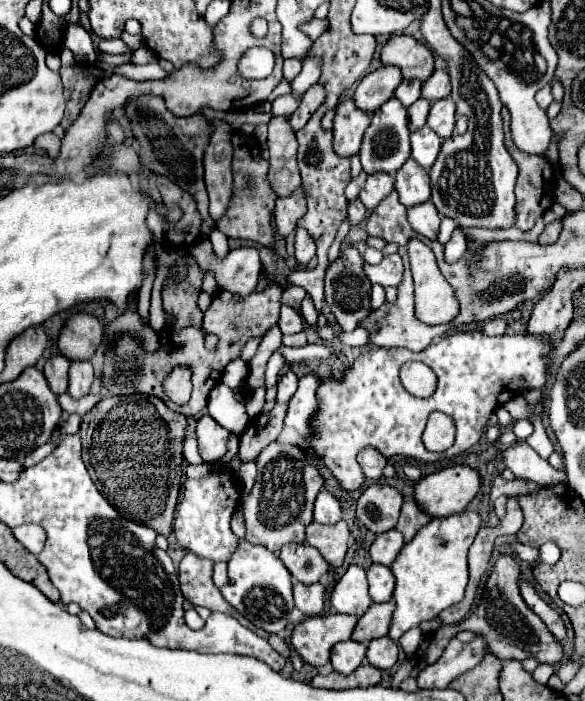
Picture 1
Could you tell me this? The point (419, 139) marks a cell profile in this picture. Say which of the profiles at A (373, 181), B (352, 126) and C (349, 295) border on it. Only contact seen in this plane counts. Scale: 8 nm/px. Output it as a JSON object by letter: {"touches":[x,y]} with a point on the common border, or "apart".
{"A":"apart","B":"apart","C":"apart"}

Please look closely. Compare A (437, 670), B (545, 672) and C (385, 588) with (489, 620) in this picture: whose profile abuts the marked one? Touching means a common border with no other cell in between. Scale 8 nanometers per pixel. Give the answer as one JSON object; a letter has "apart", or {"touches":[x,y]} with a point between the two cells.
{"A":{"touches":[440,655]},"B":{"touches":[546,663]},"C":"apart"}

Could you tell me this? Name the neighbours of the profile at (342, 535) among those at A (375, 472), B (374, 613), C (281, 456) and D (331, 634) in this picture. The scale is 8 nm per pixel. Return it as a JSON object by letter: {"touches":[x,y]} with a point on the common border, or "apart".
{"A":"apart","B":"apart","C":{"touches":[305,530]},"D":"apart"}

